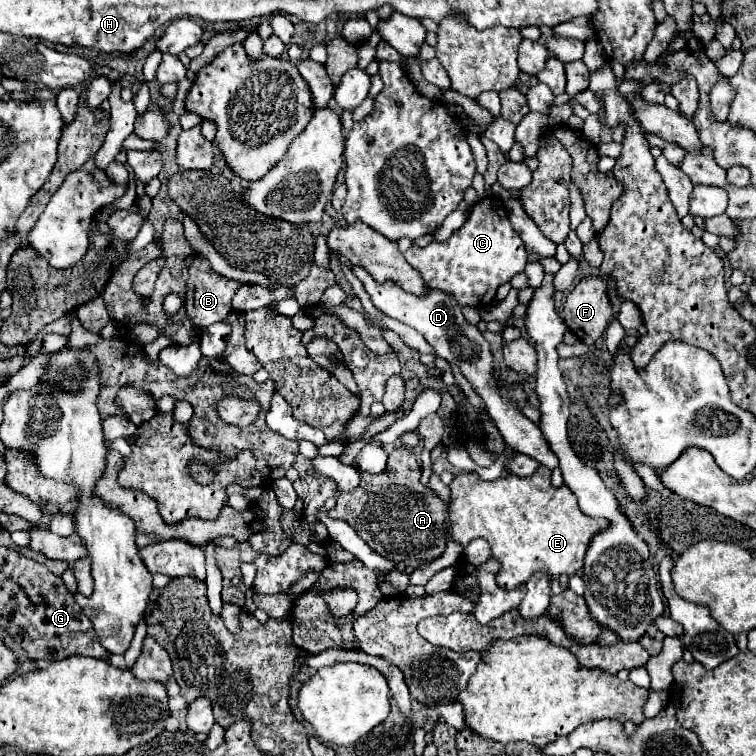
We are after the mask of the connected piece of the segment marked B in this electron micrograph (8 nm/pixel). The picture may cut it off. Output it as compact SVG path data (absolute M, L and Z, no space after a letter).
M195 256L189 266L189 282L185 294L185 308L191 322L203 330L215 322L221 322L231 312L231 298L241 286L237 280L227 280L223 286L223 276L213 268L199 270L201 256Z

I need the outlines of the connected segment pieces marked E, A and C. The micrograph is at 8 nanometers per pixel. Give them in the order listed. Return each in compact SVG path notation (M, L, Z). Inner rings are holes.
M539 466L537 472L527 478L517 478L511 474L491 482L481 480L475 472L459 472L451 484L451 536L461 546L467 546L475 538L487 540L493 558L501 562L497 584L503 588L517 588L521 584L527 584L527 580L535 572L545 572L551 578L559 578L561 574L575 576L583 570L589 540L605 528L609 528L609 522L605 518L589 518L579 510L575 494L565 484L559 488L551 484L551 472L545 466Z
M397 448L389 454L387 470L381 474L363 474L357 490L341 494L337 488L321 488L305 508L305 520L315 522L315 514L327 498L337 496L337 506L329 512L331 518L347 520L369 548L393 562L405 562L411 568L429 564L445 550L445 504L421 484L421 468L415 454L407 448Z
M487 196L479 200L465 224L445 242L431 242L425 248L411 246L405 260L421 272L429 288L451 294L461 306L481 308L493 302L497 288L525 270L527 252L521 238L509 224L503 200Z

